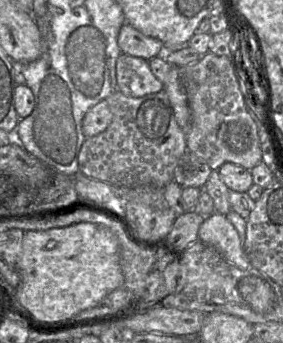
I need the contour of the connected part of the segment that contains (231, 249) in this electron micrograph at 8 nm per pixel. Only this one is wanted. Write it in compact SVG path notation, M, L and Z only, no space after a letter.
M214 212L206 217L198 229L198 240L217 250L235 267L241 270L251 267L238 232L224 215Z

